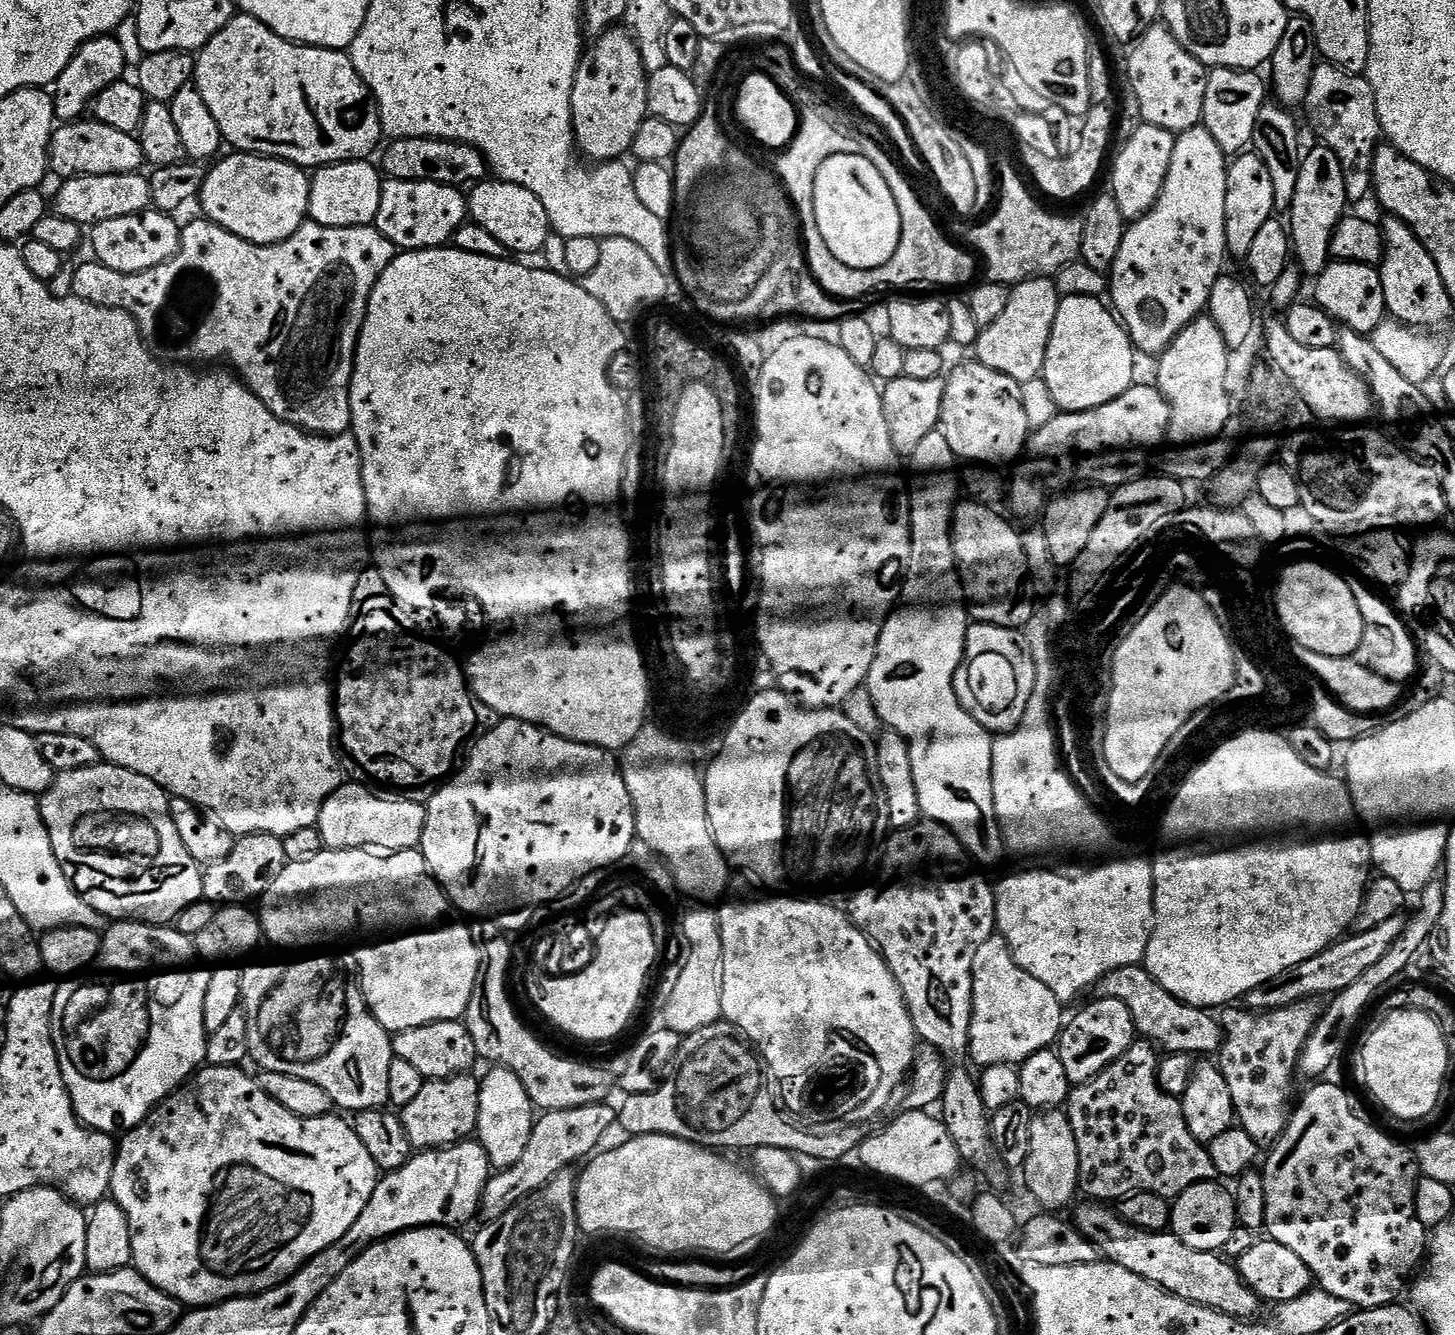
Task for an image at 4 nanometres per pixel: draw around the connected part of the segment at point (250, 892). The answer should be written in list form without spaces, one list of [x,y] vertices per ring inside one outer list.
[[[265,832],[239,837],[234,850],[230,850],[226,858],[204,868],[204,899],[217,906],[247,905],[252,902],[248,900],[259,901],[289,863],[281,837]]]

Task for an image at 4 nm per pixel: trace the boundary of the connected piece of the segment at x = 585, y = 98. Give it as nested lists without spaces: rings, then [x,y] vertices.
[[[613,26],[595,37],[596,45],[592,52],[583,53],[580,69],[574,78],[572,91],[572,129],[576,135],[577,149],[592,162],[616,162],[632,150],[634,134],[638,134],[638,126],[649,115],[648,110],[648,78],[649,73],[642,66],[642,54],[638,50],[635,38],[624,26]]]

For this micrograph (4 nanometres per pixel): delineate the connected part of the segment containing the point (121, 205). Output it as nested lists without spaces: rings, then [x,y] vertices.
[[[140,172],[130,174],[102,174],[101,176],[74,176],[64,184],[54,196],[55,215],[70,218],[70,222],[81,226],[91,226],[106,222],[110,218],[126,218],[139,212],[149,211],[152,203],[148,176]]]

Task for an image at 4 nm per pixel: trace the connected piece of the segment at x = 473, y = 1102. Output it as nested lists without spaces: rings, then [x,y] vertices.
[[[465,1074],[449,1080],[429,1080],[422,1090],[399,1113],[406,1138],[410,1138],[413,1149],[439,1150],[451,1148],[462,1140],[467,1140],[476,1131],[479,1114],[479,1079],[475,1075]]]

